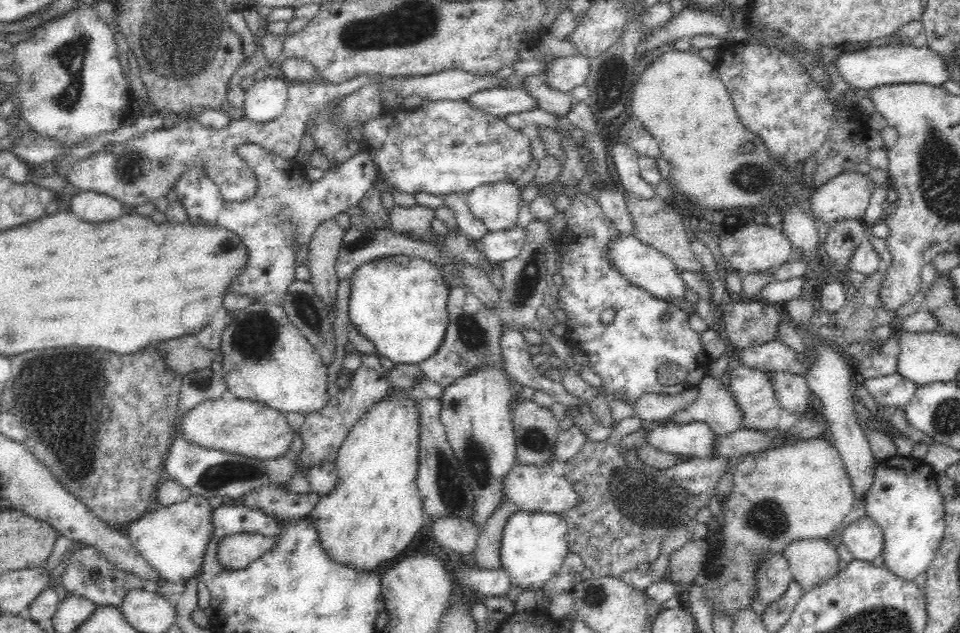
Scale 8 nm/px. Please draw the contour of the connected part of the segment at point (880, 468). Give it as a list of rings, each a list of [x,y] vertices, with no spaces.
[[[895,455],[877,463],[874,482],[871,482],[870,490],[865,494],[864,499],[867,516],[876,522],[883,532],[884,548],[881,556],[884,558],[884,566],[902,581],[914,581],[933,561],[944,534],[944,498],[938,490],[937,472],[934,472],[922,459]]]

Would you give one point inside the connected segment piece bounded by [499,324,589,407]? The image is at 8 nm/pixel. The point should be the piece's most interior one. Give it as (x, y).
(514, 349)

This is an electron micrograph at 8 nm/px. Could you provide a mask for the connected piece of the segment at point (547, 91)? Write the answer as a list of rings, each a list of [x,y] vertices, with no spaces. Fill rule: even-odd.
[[[540,75],[525,77],[520,86],[536,101],[538,108],[551,114],[566,117],[566,112],[570,110],[570,106],[578,101],[570,92],[551,89],[544,83],[544,78]]]

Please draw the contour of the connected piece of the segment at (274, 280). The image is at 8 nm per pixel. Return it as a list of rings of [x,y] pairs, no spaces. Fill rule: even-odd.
[[[240,144],[236,151],[255,172],[258,186],[252,198],[229,203],[223,199],[214,181],[196,169],[186,171],[177,180],[174,190],[192,225],[228,229],[242,240],[242,245],[246,247],[246,267],[225,289],[225,296],[236,293],[241,303],[254,303],[269,293],[286,294],[290,284],[297,280],[296,252],[309,246],[321,222],[330,221],[338,213],[356,207],[373,187],[377,168],[370,154],[360,150],[335,171],[327,170],[323,178],[309,182],[301,163],[282,158],[259,144]]]

